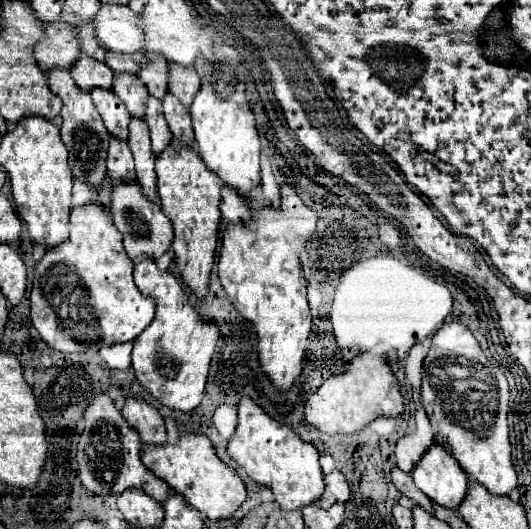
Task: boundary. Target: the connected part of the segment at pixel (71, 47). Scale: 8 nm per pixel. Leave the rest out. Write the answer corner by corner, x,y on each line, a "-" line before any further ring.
62,21
46,23
44,37
34,45
34,57
40,63
42,71
48,71
54,65
70,69
78,55
80,45
76,39
74,25

